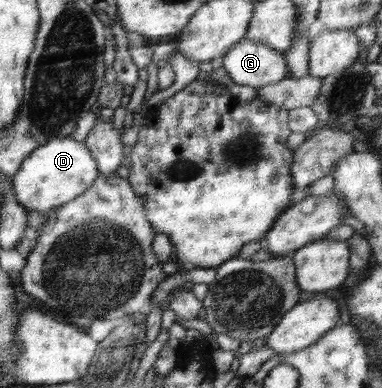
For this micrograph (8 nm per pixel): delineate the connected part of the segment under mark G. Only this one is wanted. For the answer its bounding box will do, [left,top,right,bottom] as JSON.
[223,38,288,85]

